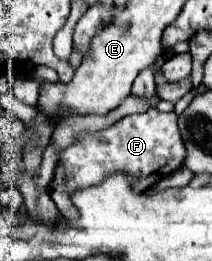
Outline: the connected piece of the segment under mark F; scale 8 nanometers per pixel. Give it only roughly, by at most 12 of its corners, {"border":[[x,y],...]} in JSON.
{"border":[[149,109],[59,151],[49,195],[73,191],[119,169],[153,187],[185,161],[177,115]]}

